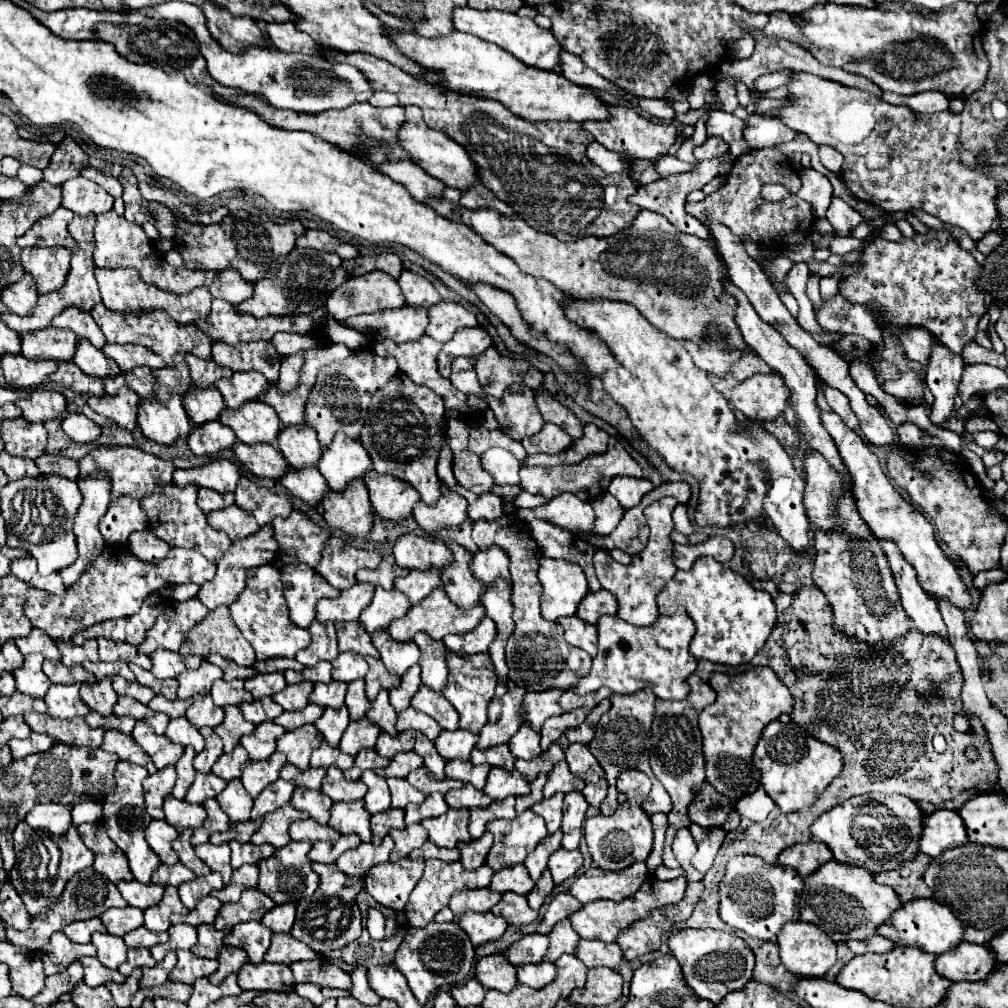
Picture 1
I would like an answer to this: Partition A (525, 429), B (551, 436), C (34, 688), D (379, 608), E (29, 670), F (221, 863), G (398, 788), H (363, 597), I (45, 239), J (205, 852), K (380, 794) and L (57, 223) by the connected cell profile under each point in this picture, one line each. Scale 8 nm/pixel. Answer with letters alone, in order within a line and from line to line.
A
B
C E
D
F J
G
H
I L
K

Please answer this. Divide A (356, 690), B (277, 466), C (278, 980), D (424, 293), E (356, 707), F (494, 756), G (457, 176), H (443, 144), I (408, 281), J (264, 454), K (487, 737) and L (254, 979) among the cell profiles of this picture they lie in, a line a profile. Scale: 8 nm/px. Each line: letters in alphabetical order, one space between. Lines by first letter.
A E
B J
C L
D I
F
G H
K

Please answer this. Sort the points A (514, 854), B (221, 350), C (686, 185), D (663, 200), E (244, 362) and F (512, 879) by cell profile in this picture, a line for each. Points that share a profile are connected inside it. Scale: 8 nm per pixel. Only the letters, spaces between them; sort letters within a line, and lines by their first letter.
A
B E
C D
F

